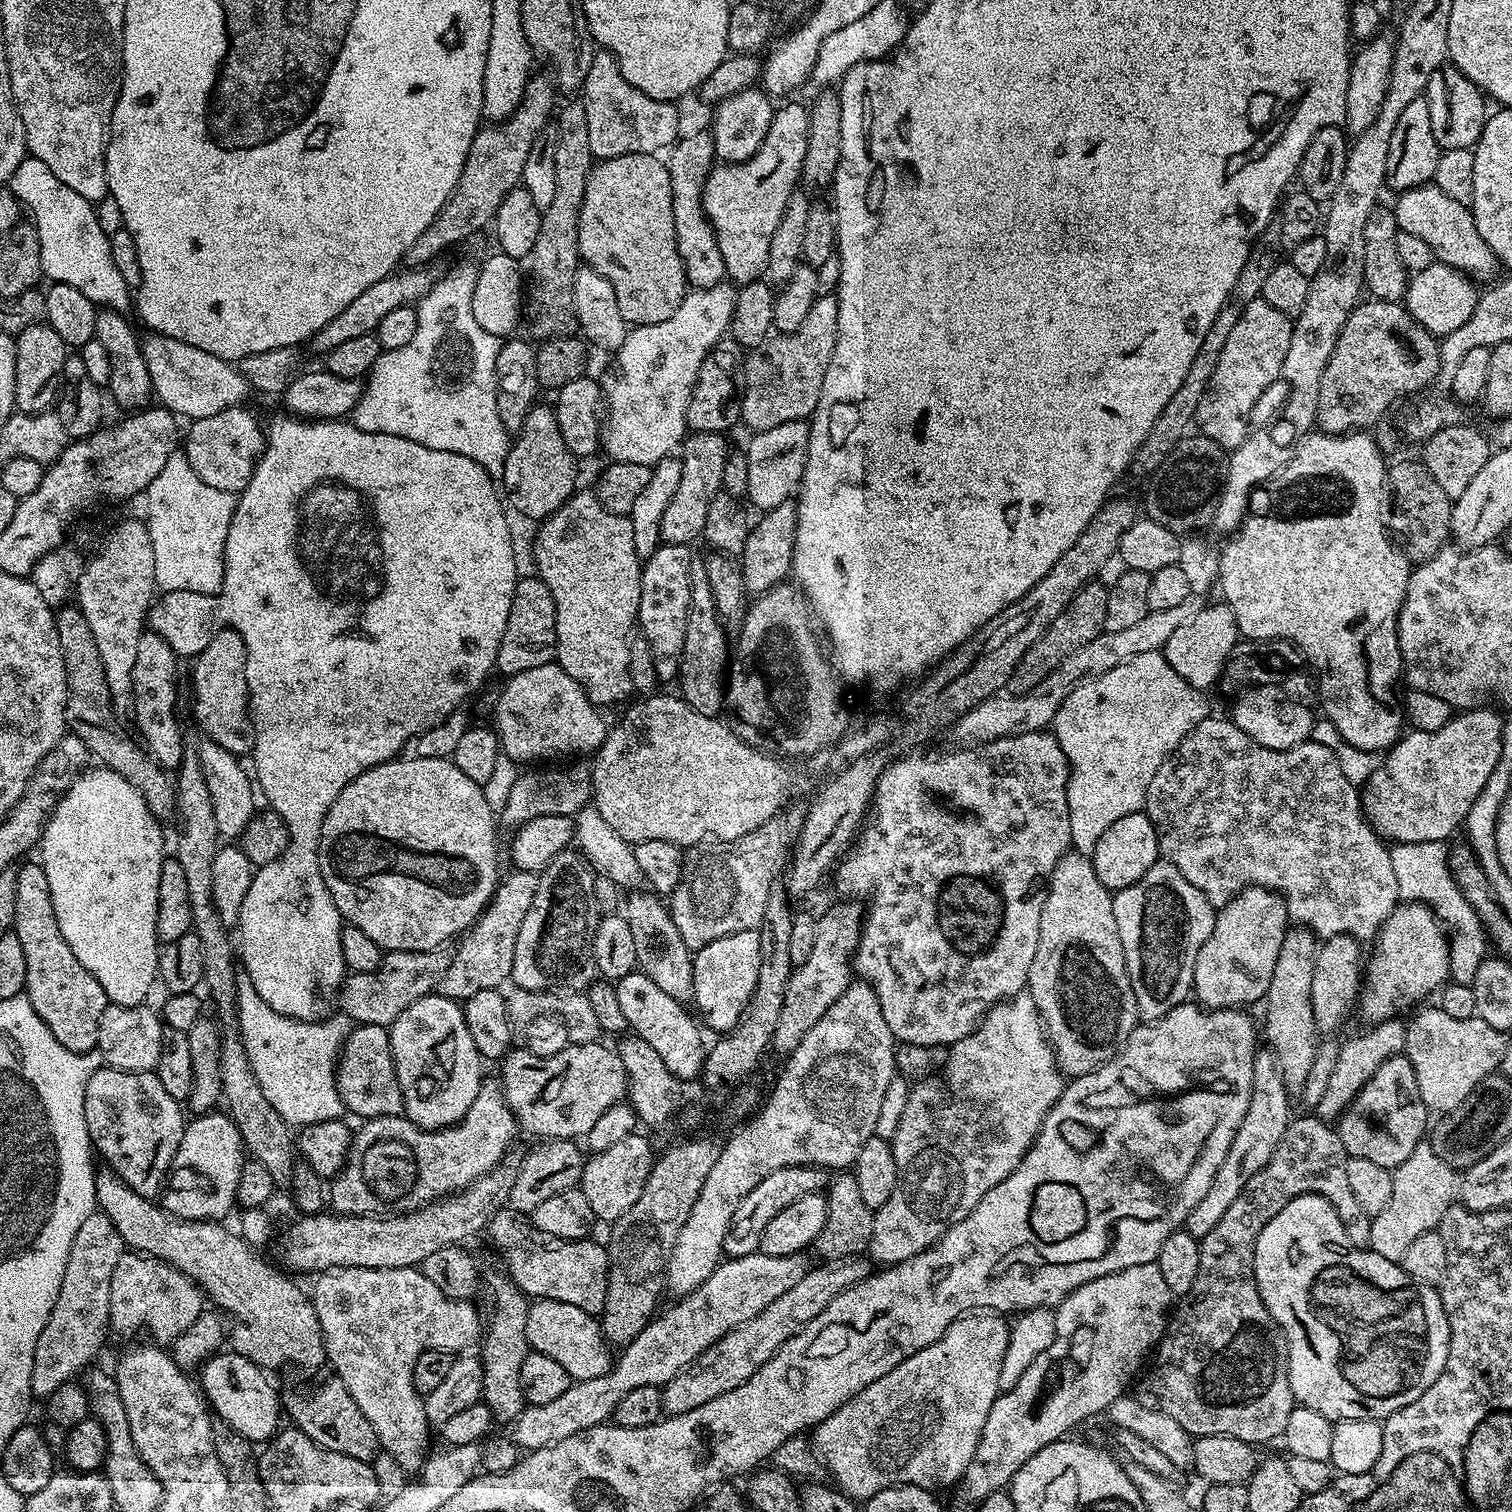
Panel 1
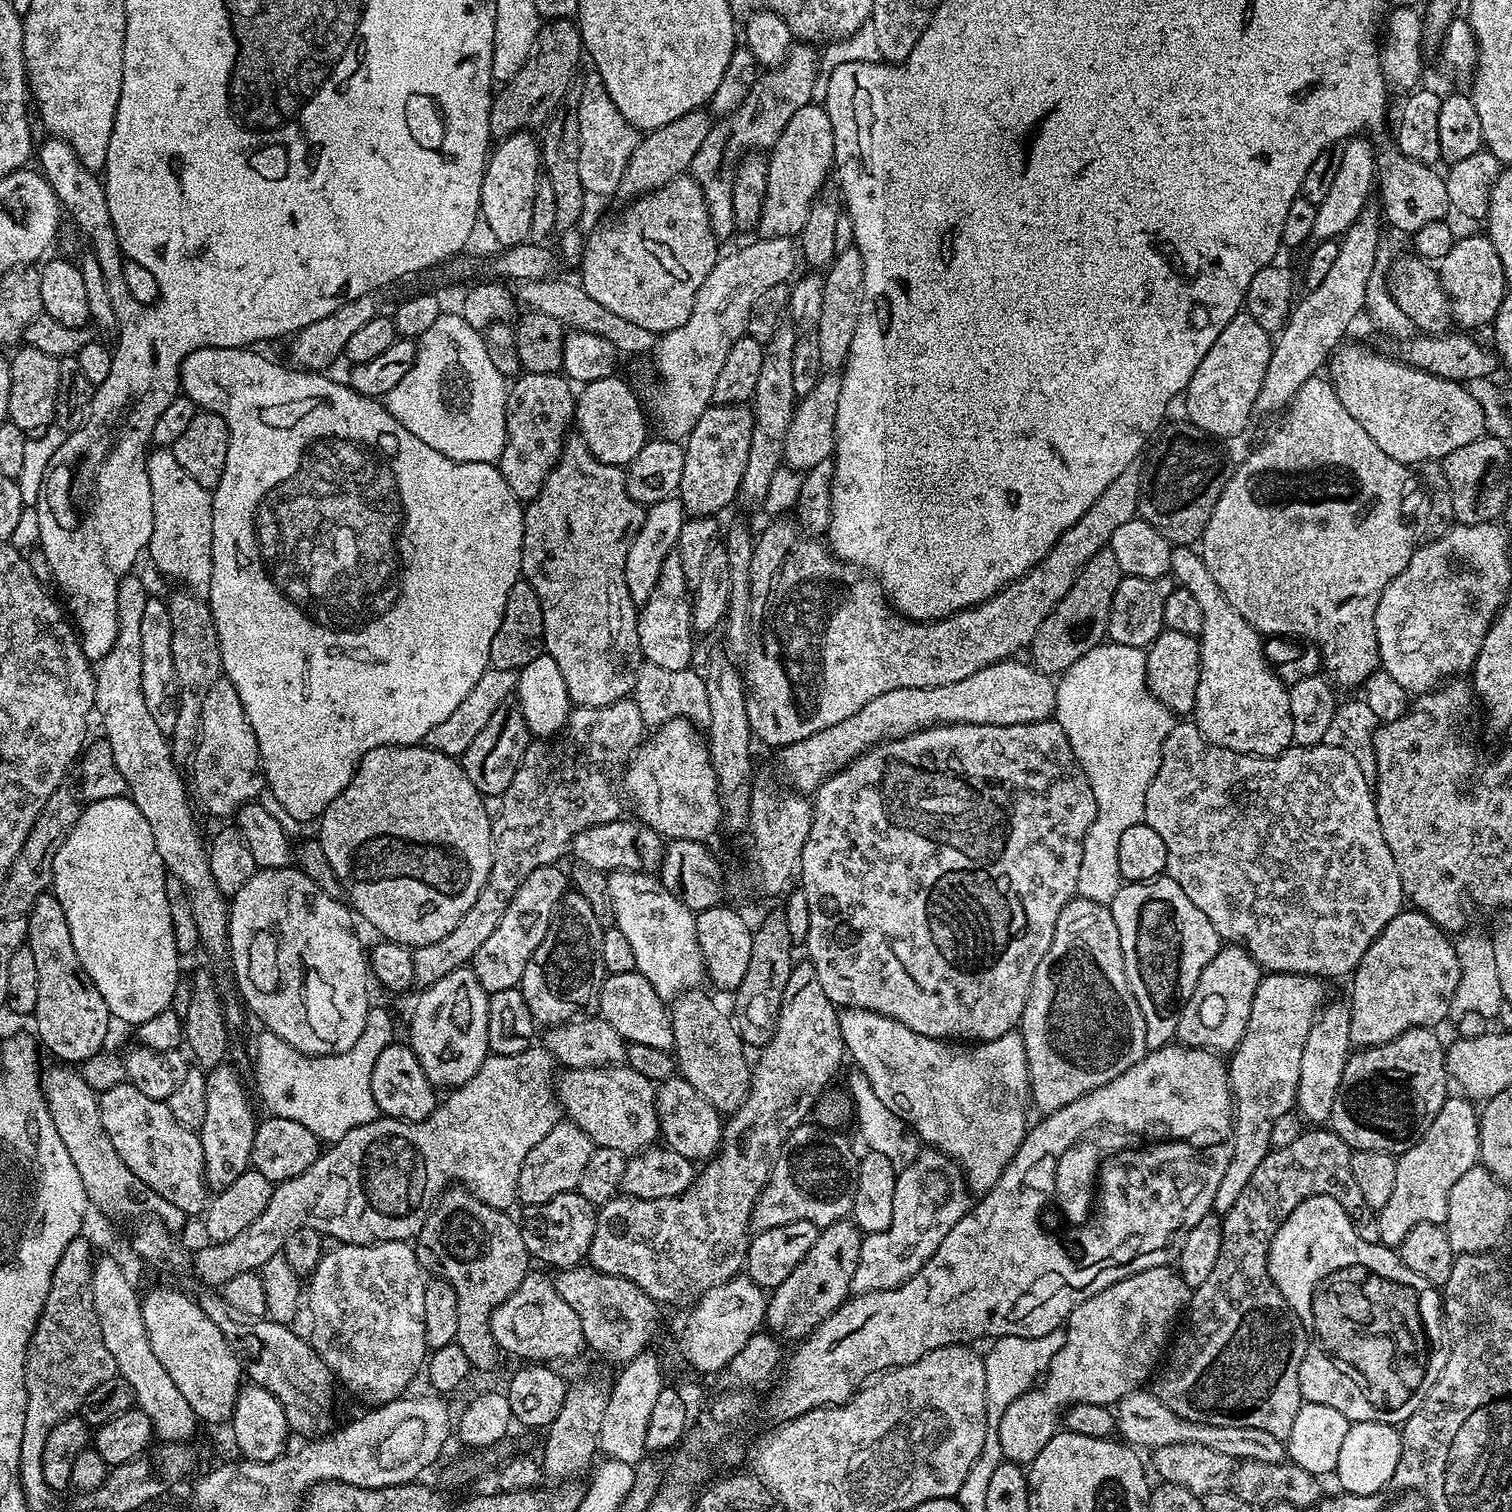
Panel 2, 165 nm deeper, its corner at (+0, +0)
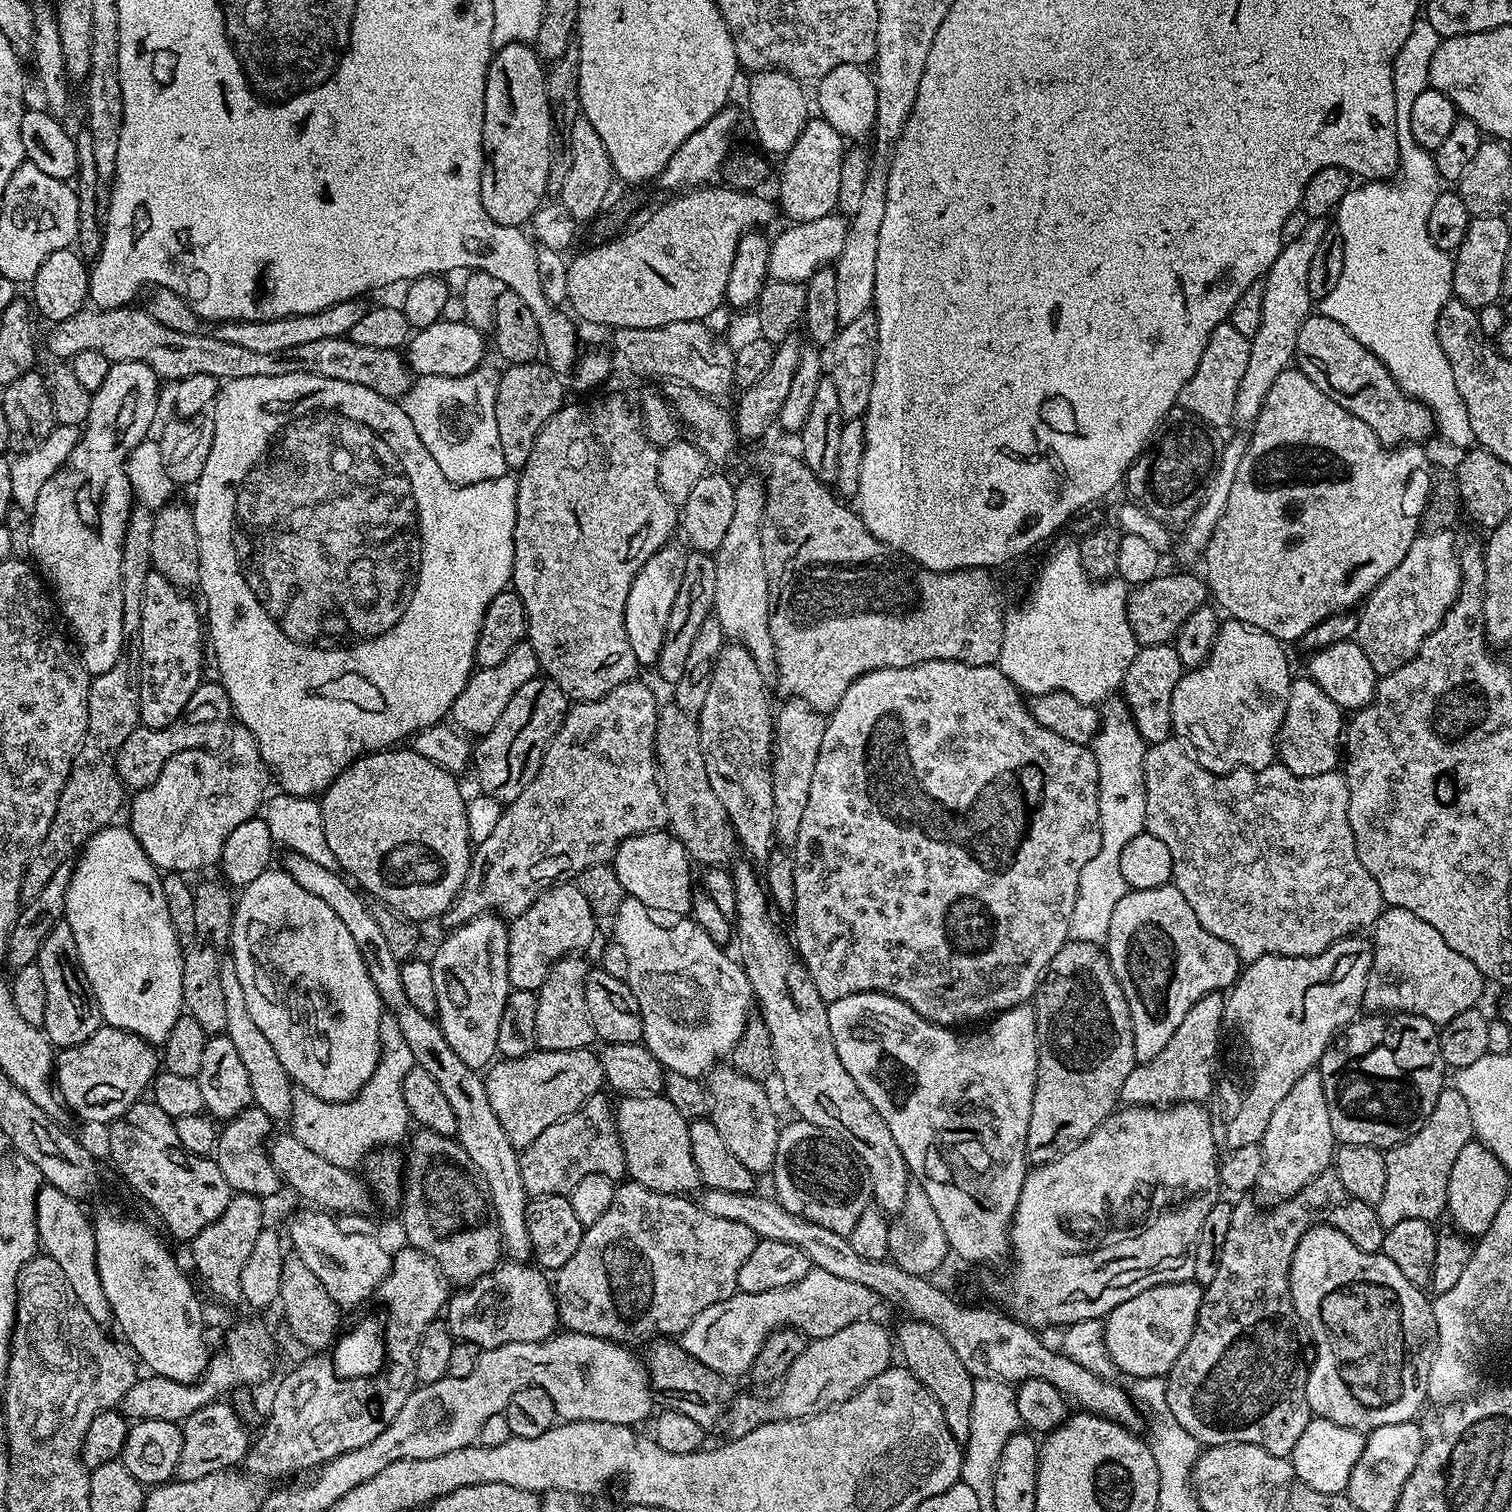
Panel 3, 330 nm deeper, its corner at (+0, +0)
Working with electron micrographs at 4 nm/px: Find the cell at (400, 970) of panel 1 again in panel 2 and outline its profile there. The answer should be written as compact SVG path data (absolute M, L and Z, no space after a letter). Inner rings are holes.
M630 698L614 702L610 706L597 708L573 707L568 713L566 730L561 730L551 738L536 738L531 741L520 764L518 774L514 774L514 782L504 791L502 810L492 822L492 865L488 881L482 886L478 898L474 898L474 906L462 914L462 922L446 934L446 938L438 938L438 942L430 942L421 948L412 949L414 958L414 978L421 989L429 988L438 978L446 978L446 974L455 968L463 968L478 954L478 946L494 934L498 922L502 922L502 914L506 914L506 906L510 906L510 898L522 886L522 882L534 870L547 864L560 862L572 847L572 838L590 826L605 824L611 820L621 819L618 781L622 769L636 753L645 739L646 729L642 722L642 714L638 714L638 706Z

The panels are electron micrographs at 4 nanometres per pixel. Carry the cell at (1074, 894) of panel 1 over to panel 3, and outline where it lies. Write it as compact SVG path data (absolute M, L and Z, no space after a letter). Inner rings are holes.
M1069 939L1068 943L1061 946L1058 954L1054 954L1054 958L1048 963L1048 971L1045 972L1039 988L1036 989L1034 1007L1036 1010L1038 1070L1036 1071L1036 1085L1034 1086L1034 1102L1030 1106L1030 1126L1026 1130L1028 1163L1032 1166L1048 1164L1052 1160L1057 1160L1062 1154L1066 1154L1074 1146L1081 1144L1090 1134L1094 1134L1096 1127L1108 1116L1112 1115L1113 1112L1117 1111L1118 1105L1121 1103L1120 1091L1122 1090L1122 1082L1126 1082L1126 1077L1130 1075L1130 1070L1134 1070L1138 1063L1134 1054L1134 1026L1130 1018L1130 1006L1126 1002L1126 994L1122 990L1118 978L1112 973L1112 967L1108 961L1105 949L1101 945Z

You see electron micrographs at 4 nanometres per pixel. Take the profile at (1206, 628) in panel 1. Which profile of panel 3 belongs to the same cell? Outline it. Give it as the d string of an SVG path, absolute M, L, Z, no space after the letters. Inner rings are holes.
M1172 644L1141 647L1136 653L1134 662L1130 662L1130 670L1126 670L1124 675L1122 699L1130 710L1134 726L1138 726L1138 734L1142 734L1145 745L1157 744L1173 735L1170 698L1184 671L1184 664L1178 658Z

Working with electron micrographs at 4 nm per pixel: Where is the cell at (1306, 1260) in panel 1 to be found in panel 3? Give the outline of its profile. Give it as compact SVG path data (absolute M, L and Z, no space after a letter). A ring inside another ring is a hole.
M1316 1224L1302 1234L1302 1238L1294 1250L1288 1277L1290 1278L1290 1294L1296 1312L1300 1316L1301 1325L1307 1331L1308 1328L1312 1331L1312 1340L1316 1343L1316 1357L1311 1357L1308 1381L1306 1382L1306 1402L1310 1406L1313 1417L1338 1422L1338 1426L1346 1426L1365 1434L1373 1432L1378 1426L1390 1426L1407 1420L1415 1421L1425 1407L1423 1404L1426 1404L1428 1400L1428 1369L1436 1339L1436 1319L1432 1313L1429 1297L1424 1297L1425 1289L1410 1282L1410 1278L1406 1278L1406 1274L1402 1274L1402 1270L1398 1270L1398 1266L1394 1266L1394 1262L1390 1262L1390 1258L1386 1258L1383 1251L1358 1250L1358 1246L1354 1246L1354 1242L1350 1242L1350 1238L1346 1238L1346 1234L1342 1234L1342 1230L1331 1228L1329 1224Z

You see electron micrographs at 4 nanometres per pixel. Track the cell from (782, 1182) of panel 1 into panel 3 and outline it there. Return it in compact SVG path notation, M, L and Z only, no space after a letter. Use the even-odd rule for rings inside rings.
M805 1120L793 1121L780 1129L776 1161L770 1173L776 1187L774 1199L790 1214L798 1214L810 1222L818 1222L818 1226L826 1226L826 1230L834 1230L834 1234L848 1237L862 1210L873 1203L868 1168L845 1140L837 1140Z

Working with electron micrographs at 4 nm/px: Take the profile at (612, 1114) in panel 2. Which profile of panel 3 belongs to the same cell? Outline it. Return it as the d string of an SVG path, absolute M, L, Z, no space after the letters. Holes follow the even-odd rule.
M662 1094L654 1096L621 1095L617 1100L620 1101L615 1101L614 1115L616 1129L624 1147L624 1167L627 1175L635 1183L646 1186L665 1197L672 1196L675 1192L699 1189L701 1182L698 1166L694 1166L694 1154L690 1152L689 1120L682 1114L678 1114L678 1110L674 1110L674 1106L670 1106L670 1102Z

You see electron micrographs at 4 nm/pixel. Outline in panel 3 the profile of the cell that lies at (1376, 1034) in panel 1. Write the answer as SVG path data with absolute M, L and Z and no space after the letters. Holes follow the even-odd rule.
M1385 907L1376 920L1370 939L1372 965L1364 991L1362 1008L1365 1013L1409 1012L1425 1016L1431 1024L1442 1026L1450 1022L1454 1014L1462 1014L1462 1010L1470 1010L1481 1003L1480 995L1486 981L1478 966L1474 966L1470 958L1462 958L1462 954L1453 950L1446 938L1434 930L1434 926L1422 922L1418 914Z

